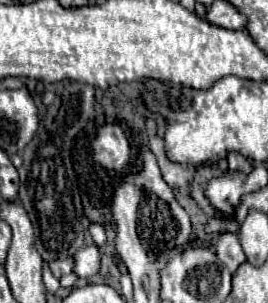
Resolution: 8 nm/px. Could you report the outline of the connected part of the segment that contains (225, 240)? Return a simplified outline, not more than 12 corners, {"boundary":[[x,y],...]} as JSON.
{"boundary":[[222,233],[218,259],[234,275],[246,261],[238,235]]}

